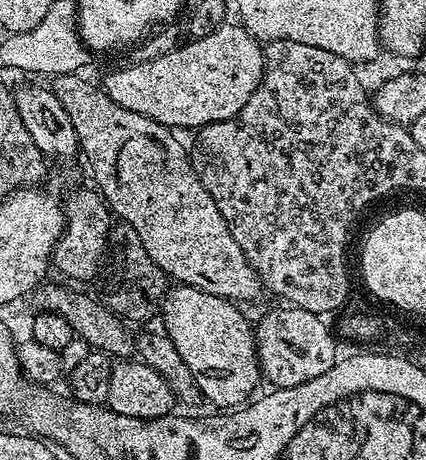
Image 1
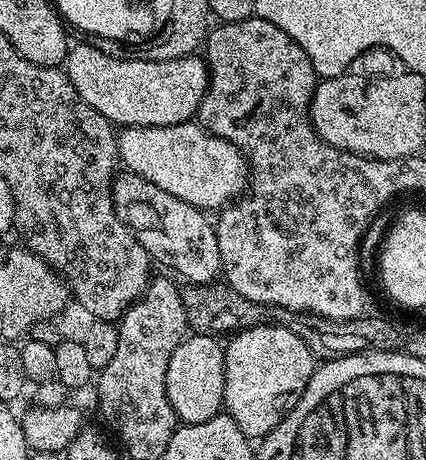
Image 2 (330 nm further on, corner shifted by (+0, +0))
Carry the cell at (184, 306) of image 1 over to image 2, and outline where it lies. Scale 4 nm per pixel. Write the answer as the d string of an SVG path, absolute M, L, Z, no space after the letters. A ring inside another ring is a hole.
M271 322L241 328L229 340L232 341L227 341L224 350L226 386L223 411L238 422L242 434L256 442L269 436L298 398L302 398L302 390L306 390L306 382L310 382L318 360L298 334L290 334L290 330Z

